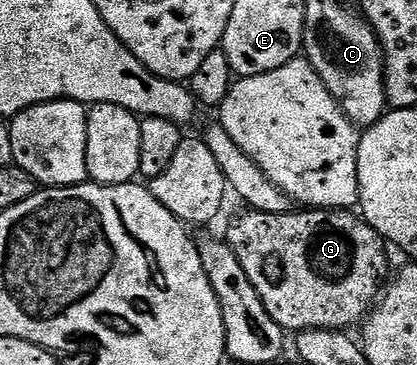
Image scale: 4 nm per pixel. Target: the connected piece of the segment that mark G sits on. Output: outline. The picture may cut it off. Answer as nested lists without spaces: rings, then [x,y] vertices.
[[[294,209],[285,215],[264,215],[260,211],[250,211],[245,214],[246,215],[240,216],[239,219],[231,225],[228,242],[230,248],[236,253],[236,257],[244,269],[244,273],[248,273],[248,281],[252,281],[256,293],[261,297],[264,309],[272,317],[272,321],[276,321],[276,325],[282,327],[283,332],[340,331],[350,329],[353,323],[359,322],[358,324],[361,324],[363,322],[364,316],[371,310],[372,304],[379,294],[378,282],[381,281],[382,274],[386,271],[385,249],[387,250],[383,240],[367,225],[365,219],[346,209]]]

